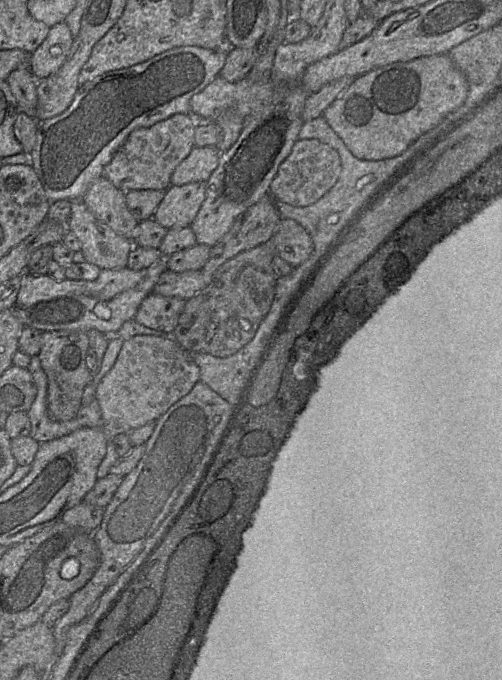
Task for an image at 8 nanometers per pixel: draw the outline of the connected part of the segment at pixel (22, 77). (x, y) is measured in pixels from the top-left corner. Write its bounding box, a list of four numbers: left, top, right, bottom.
[7,65,37,117]

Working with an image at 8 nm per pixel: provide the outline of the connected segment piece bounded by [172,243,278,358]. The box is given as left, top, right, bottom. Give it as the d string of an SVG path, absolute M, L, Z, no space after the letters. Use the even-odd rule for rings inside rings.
M270 243L241 252L224 263L215 273L211 283L186 301L172 338L187 352L199 352L226 358L246 345L255 335L261 321L268 313L275 295L276 277L272 266L275 249Z

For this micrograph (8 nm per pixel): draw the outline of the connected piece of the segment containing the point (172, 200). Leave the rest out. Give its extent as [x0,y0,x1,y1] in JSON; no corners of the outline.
[153,183,206,230]

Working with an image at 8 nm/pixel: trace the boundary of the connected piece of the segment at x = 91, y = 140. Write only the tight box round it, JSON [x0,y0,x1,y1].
[31,45,229,202]

